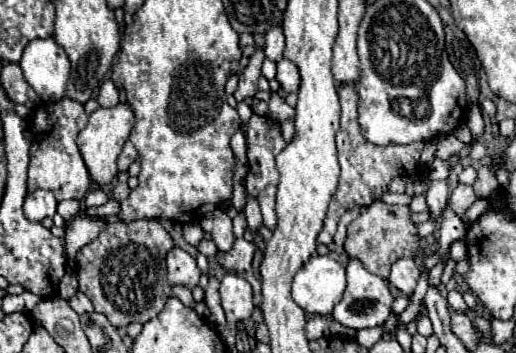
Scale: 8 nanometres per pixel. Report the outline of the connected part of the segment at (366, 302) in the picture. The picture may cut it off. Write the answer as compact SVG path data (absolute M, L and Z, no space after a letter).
M350 257L346 263L346 275L348 275L348 285L346 285L344 297L340 299L340 303L332 311L332 319L344 327L350 327L356 331L368 329L368 327L382 327L388 321L388 317L392 313L392 303L394 303L394 297L390 293L388 283L382 277L366 271L362 261L354 259L354 257Z

